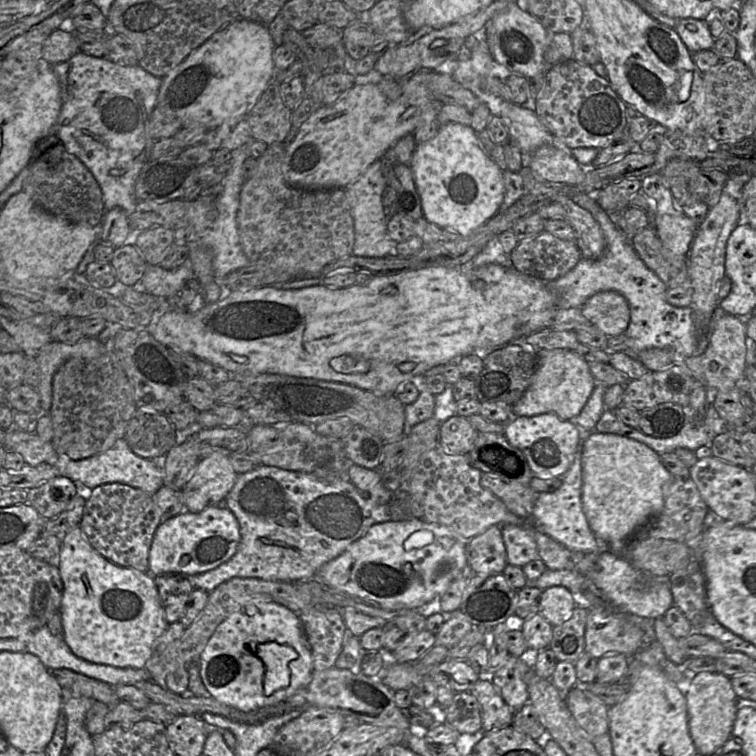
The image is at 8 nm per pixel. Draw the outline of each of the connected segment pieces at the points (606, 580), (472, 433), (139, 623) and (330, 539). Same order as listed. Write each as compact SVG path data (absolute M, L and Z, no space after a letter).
M610 551L598 553L595 570L592 570L592 581L619 611L630 612L643 618L658 619L673 606L668 577L650 576L634 568L621 555Z
M454 415L440 424L438 443L448 454L467 455L478 433L466 417Z
M79 525L62 537L58 569L64 586L61 602L63 639L72 652L93 663L144 668L155 653L158 639L170 624L165 619L154 578L149 573L116 565L103 557L90 545Z
M347 463L344 476L335 475L330 481L320 479L314 472L289 471L279 467L260 465L250 472L238 475L233 488L225 497L227 508L233 512L240 526L241 540L236 553L218 567L203 573L187 576L187 578L194 589L205 590L208 593L211 593L220 584L232 578L259 578L266 581L278 582L309 581L310 579L316 578L323 565L343 553L350 544L362 537L372 525L391 520L389 502L392 496L393 492L385 488L382 483L381 470L368 469L354 463Z

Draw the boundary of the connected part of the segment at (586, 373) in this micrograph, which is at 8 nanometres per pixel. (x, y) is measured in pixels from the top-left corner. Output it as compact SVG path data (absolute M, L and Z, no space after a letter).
M543 349L537 352L537 366L523 396L511 406L511 417L552 413L573 421L589 399L597 381L589 363L570 349Z

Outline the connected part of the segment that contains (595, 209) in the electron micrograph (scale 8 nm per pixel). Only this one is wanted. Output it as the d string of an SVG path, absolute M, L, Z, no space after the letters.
M576 193L570 198L589 211L599 224L606 248L598 259L581 257L576 266L562 277L553 281L542 281L553 296L553 305L558 308L581 308L597 292L616 291L626 298L630 307L630 322L624 333L629 338L629 347L624 353L637 357L647 348L670 348L680 354L679 361L695 355L699 340L692 307L675 307L667 302L666 284L647 267L631 245L631 240L611 221L609 214L596 200L587 193Z

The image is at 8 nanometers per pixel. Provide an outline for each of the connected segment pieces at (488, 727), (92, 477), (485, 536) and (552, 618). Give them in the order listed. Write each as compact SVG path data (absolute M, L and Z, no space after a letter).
M481 676L470 693L481 706L483 733L512 725L516 710L503 700L489 676Z
M119 438L108 450L82 460L72 460L58 455L54 465L60 476L67 477L76 485L77 495L88 499L90 489L107 483L121 483L139 489L153 496L163 485L165 478L165 457L145 459L134 454L124 438Z
M490 526L483 533L468 540L467 558L468 566L473 573L502 573L508 562L501 526Z
M551 586L542 591L538 614L555 627L567 621L575 607L574 596L567 588Z

